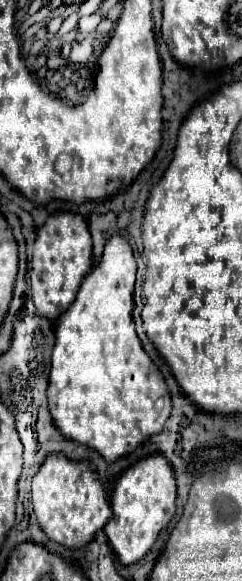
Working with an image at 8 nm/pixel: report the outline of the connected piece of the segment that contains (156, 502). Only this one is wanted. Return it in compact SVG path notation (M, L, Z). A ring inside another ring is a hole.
M149 455L137 461L119 477L111 497L113 517L107 521L103 529L107 533L113 553L123 565L133 565L149 553L159 533L167 527L167 523L175 515L175 509L177 509L175 497L177 497L175 475L171 465L167 465L165 457L161 455Z

